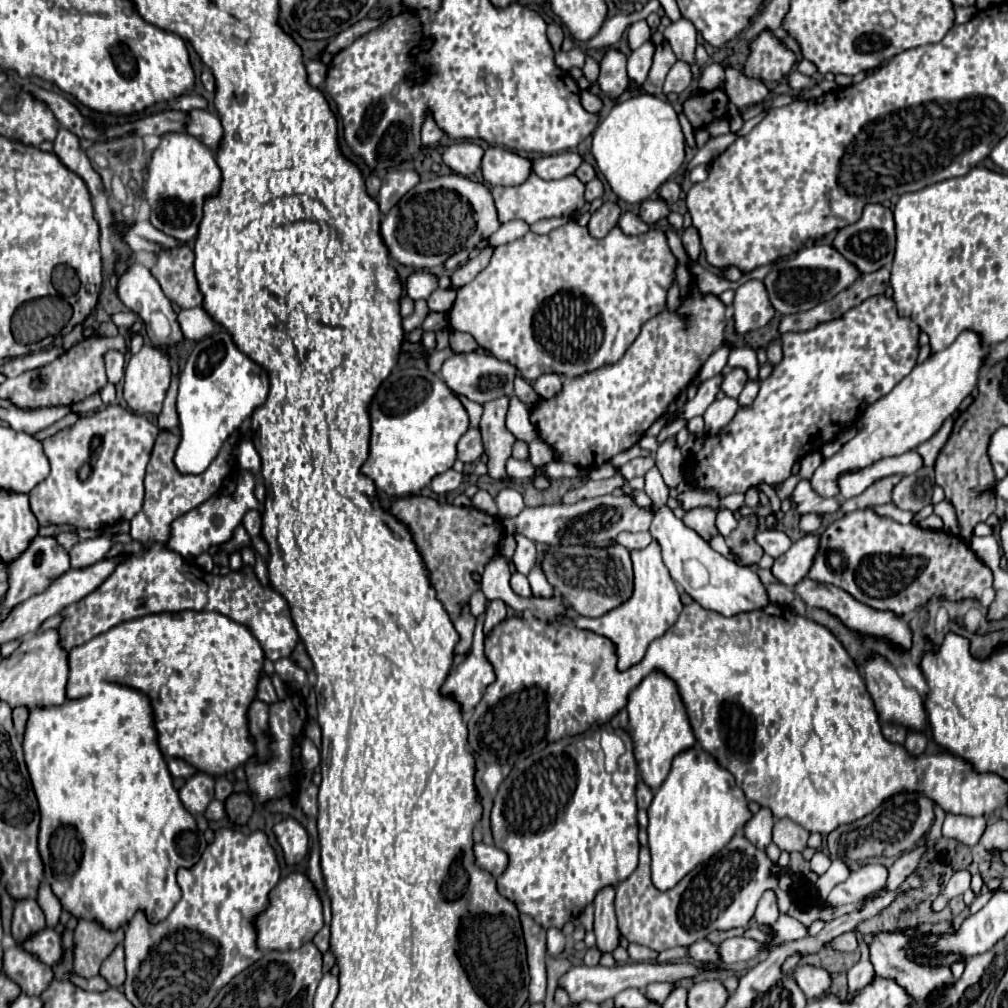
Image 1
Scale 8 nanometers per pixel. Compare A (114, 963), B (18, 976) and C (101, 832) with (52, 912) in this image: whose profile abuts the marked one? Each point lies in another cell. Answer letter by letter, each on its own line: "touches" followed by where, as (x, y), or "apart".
A: apart
B: apart
C: touches (53, 893)

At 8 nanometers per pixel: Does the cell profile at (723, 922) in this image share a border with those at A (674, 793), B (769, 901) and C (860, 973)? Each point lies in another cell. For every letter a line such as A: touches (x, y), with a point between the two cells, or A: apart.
A: touches (689, 871)
B: touches (760, 898)
C: apart

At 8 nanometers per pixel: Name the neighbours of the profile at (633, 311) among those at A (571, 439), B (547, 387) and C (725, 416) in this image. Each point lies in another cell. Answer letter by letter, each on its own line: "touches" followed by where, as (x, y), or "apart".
A: touches (624, 352)
B: touches (547, 373)
C: apart

